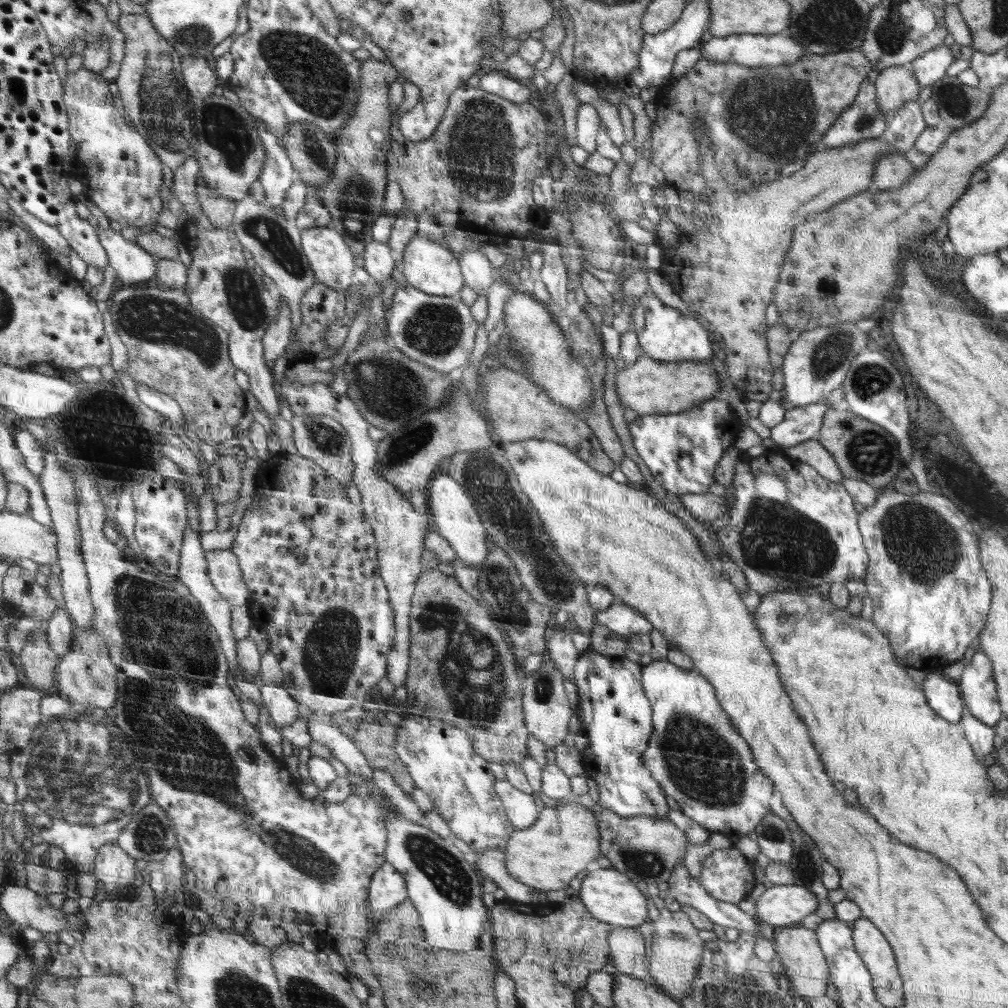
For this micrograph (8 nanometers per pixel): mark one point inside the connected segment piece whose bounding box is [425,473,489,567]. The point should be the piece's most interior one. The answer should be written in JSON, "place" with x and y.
{"place":[453,513]}

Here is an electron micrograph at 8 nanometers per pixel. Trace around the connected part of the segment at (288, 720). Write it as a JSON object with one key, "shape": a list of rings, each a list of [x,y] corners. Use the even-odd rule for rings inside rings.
{"shape":[[[266,683],[260,689],[263,706],[275,725],[282,727],[296,722],[303,714],[294,698],[282,684]]]}

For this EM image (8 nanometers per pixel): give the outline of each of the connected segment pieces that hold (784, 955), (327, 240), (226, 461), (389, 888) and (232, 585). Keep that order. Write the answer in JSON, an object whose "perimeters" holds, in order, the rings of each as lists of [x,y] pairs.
{"perimeters":[[[[802,924],[785,927],[774,939],[774,950],[784,966],[784,973],[789,978],[791,988],[805,999],[827,993],[826,986],[831,974],[828,974],[829,966],[826,966],[825,953],[820,950],[818,943],[817,934],[804,928]]],[[[332,226],[301,232],[301,247],[315,274],[316,282],[334,290],[352,289],[352,274],[356,270],[346,238]]],[[[227,452],[220,457],[208,470],[210,477],[211,494],[217,504],[237,502],[242,492],[242,463],[236,459],[236,455]]],[[[387,862],[378,869],[378,874],[374,873],[374,886],[369,887],[369,906],[374,906],[372,923],[387,918],[389,910],[408,897],[408,882],[405,875]]],[[[231,549],[212,550],[208,552],[207,560],[210,577],[222,596],[236,607],[247,605],[251,592],[239,557]]]]}

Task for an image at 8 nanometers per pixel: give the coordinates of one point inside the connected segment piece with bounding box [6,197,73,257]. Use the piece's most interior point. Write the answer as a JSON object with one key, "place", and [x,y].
{"place":[51,236]}

